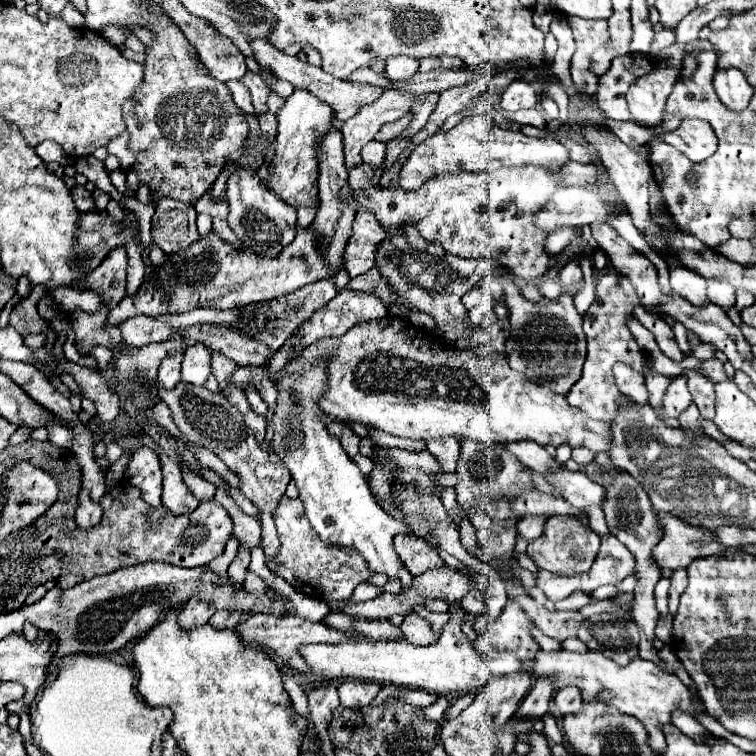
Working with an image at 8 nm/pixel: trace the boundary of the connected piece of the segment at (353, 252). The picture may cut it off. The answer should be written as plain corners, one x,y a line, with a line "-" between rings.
358,212
346,248
346,272
350,276
360,276
374,268
378,244
388,238
390,234
378,224
378,220
370,212

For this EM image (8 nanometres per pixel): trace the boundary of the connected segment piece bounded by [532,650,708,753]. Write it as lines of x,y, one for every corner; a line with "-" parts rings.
538,650
536,658
532,660
532,668
536,678
554,676
554,690
578,686
586,702
600,698
616,706
620,712
640,720
648,732
647,744
656,753
666,748
665,736
658,726
668,724
674,712
682,712
694,720
698,720
700,716
708,716
700,696
690,692
690,688
684,686
676,674
668,674
654,662
642,660
640,656
636,656
628,666
618,666
614,660
606,658
602,652
596,650
588,650
582,654
568,650
556,652

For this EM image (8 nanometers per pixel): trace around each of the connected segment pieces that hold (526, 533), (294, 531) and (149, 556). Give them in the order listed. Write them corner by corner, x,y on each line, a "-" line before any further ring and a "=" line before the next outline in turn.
526,516
526,518
522,518
522,520
518,522
516,532
518,532
518,536
522,536
524,540
532,542
532,540
536,540
536,538
542,536
542,532
544,532
544,522
546,522
546,520
540,518
540,516
=
284,496
274,510
274,522
280,538
280,550
274,560
266,562
266,566
280,578
284,578
300,594
324,600
332,608
336,602
348,600
354,588
372,576
370,568
366,568
366,560
362,560
362,556
358,556
354,548
332,546
318,538
318,534
314,532
314,528
310,528
310,522
306,520
302,500
290,500
=
126,480
112,486
102,496
102,520
88,530
74,530
58,542
58,556
62,562
62,574
56,578
56,588
72,588
82,580
110,574
124,566
134,566
148,560
168,562
174,566
194,568
204,566
214,556
220,556
226,548
226,540
232,536
234,524
228,512
218,506
216,500
200,502
190,516
176,516
168,508
148,506
138,488

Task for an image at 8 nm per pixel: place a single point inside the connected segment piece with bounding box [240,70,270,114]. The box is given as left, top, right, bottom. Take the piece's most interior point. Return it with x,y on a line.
252,81

